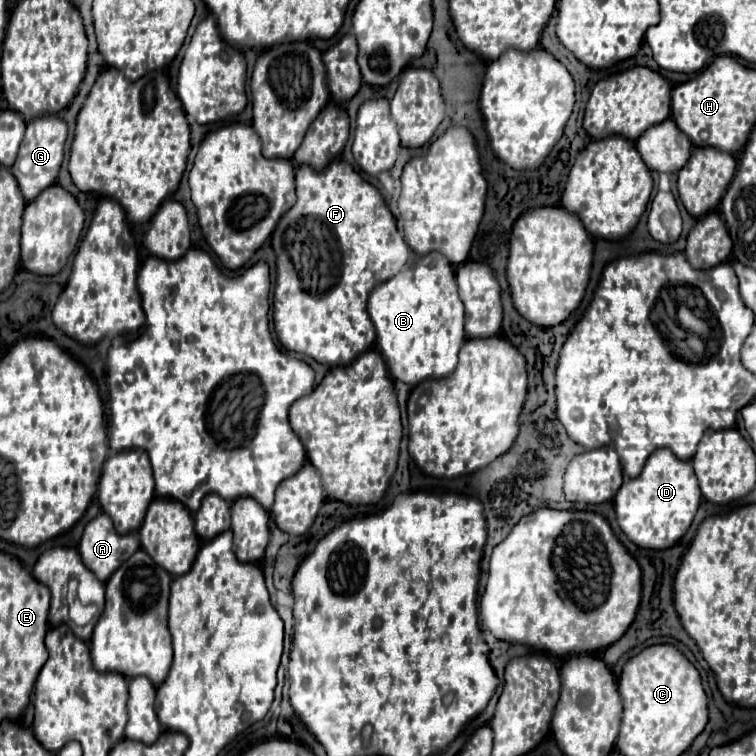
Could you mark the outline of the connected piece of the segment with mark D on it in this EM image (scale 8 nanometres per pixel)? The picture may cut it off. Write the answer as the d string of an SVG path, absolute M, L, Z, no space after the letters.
M657 448L645 462L637 478L625 478L623 488L615 496L615 512L621 530L641 548L663 550L677 544L687 532L701 504L699 482L691 468L691 460L677 458L669 448Z

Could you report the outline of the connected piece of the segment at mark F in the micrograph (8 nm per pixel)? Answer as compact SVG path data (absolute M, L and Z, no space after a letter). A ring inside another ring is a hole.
M331 160L323 172L297 168L295 184L297 202L281 216L271 234L271 246L277 256L277 282L273 292L275 332L287 350L307 354L329 366L345 366L373 346L375 326L367 316L369 292L405 268L409 248L401 232L397 232L395 216L385 204L381 192L365 182L351 164Z

